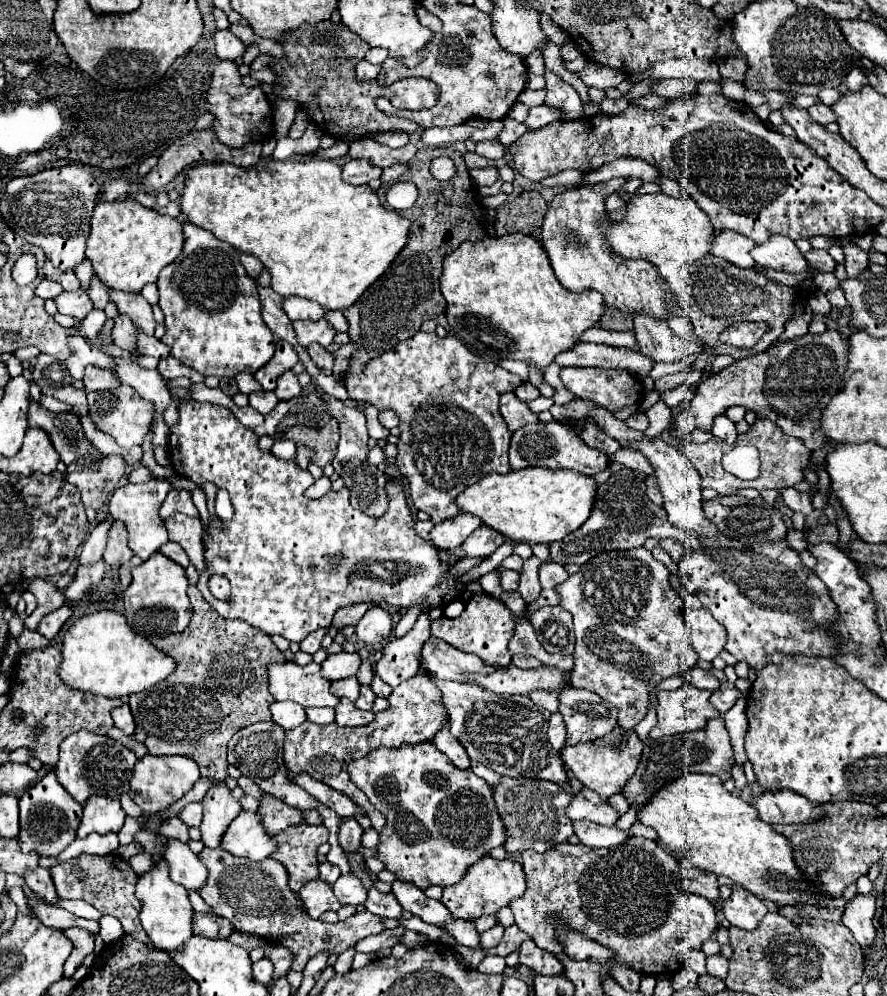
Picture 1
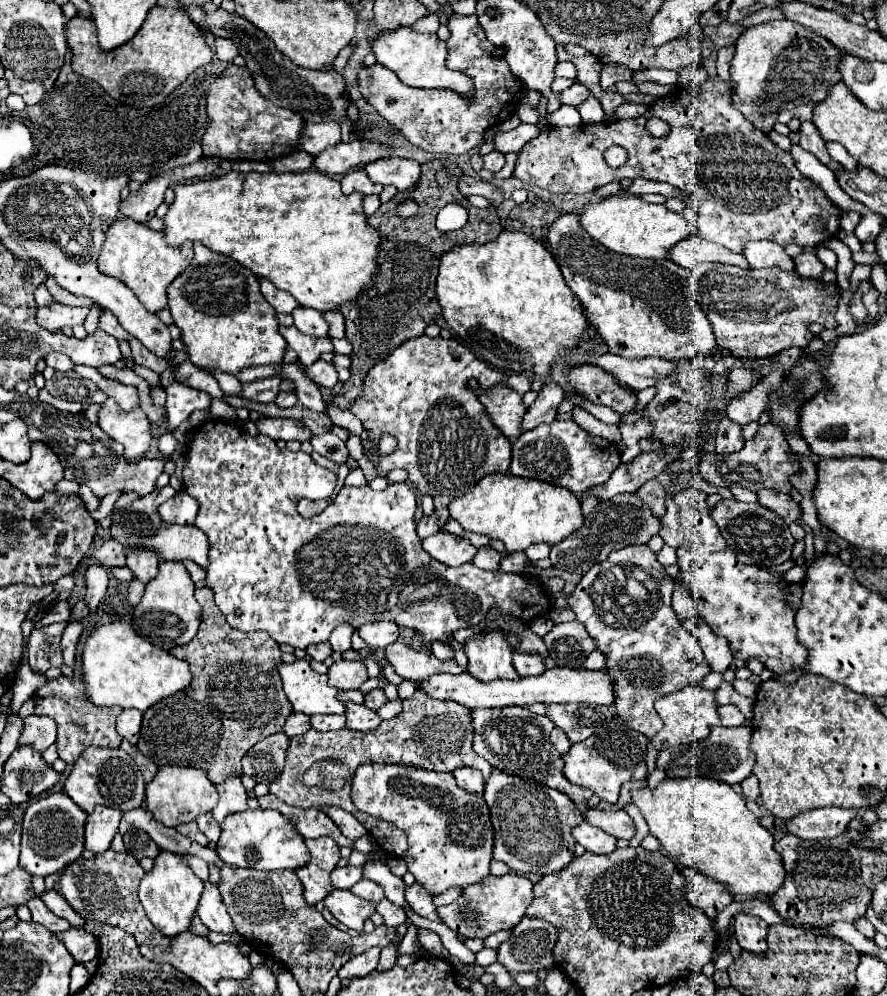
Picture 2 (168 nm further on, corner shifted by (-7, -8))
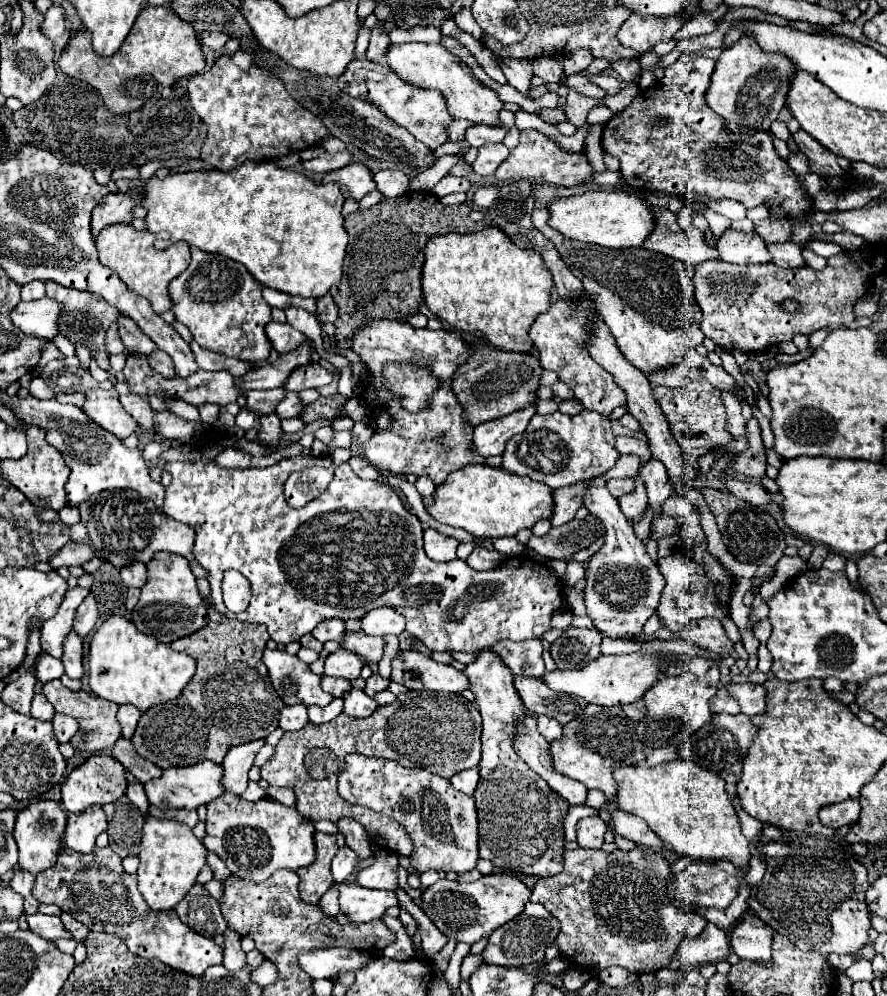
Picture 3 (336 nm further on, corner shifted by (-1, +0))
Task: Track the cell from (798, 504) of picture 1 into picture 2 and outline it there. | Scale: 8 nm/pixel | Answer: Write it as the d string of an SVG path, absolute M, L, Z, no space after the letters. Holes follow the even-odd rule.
M761 489L757 495L759 495L759 503L775 511L781 519L797 521L801 517L801 507L787 493L779 493L773 489Z

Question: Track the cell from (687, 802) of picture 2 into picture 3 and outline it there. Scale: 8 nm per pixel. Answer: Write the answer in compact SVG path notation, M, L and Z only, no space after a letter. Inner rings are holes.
M687 759L667 761L655 767L627 765L615 769L615 781L619 785L613 803L617 809L641 817L665 845L679 855L707 859L707 861L731 861L737 869L749 867L749 847L761 847L759 841L749 841L741 833L739 817L733 803L723 789L725 781Z

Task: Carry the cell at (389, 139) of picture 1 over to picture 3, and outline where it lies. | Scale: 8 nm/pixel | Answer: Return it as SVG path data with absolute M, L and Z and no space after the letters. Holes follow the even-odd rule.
M343 151L343 153L323 153L319 155L317 159L311 159L311 161L303 161L303 169L305 171L311 171L311 173L329 173L329 171L335 171L335 169L341 169L345 167L347 163L351 163L353 155Z

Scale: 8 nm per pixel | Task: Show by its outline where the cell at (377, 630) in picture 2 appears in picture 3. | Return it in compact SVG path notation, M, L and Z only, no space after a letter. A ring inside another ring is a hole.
M379 607L361 619L361 627L367 635L401 635L405 631L405 619L391 607Z

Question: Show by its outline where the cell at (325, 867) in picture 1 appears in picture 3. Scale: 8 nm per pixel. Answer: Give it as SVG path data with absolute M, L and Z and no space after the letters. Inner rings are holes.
M347 845L339 847L339 851L337 851L335 859L333 859L333 865L331 865L331 873L333 873L335 883L343 883L355 869L357 869L355 853Z

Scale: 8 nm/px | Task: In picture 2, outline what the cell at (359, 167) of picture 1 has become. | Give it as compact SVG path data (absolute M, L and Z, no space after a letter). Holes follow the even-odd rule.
M355 169L355 171L345 173L341 179L341 187L343 187L345 195L349 195L353 191L359 191L363 195L371 195L371 193L379 195L383 191L383 187L379 183L373 183L363 169Z

